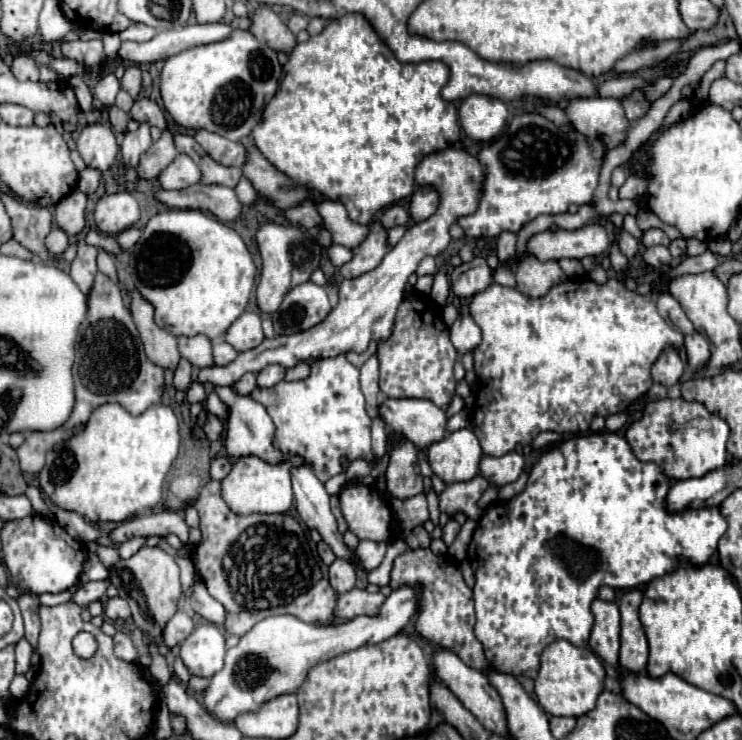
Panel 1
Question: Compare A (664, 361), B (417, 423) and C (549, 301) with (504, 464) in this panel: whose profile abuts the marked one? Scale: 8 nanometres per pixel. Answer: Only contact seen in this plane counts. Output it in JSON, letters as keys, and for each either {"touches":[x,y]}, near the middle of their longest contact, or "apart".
{"A":"apart","B":"apart","C":{"touches":[497,455]}}

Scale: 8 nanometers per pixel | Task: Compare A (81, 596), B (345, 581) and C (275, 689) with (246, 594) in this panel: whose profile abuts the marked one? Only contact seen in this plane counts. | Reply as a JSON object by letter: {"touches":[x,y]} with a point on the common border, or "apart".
{"A":"apart","B":{"touches":[331,585]},"C":{"touches":[283,614]}}

